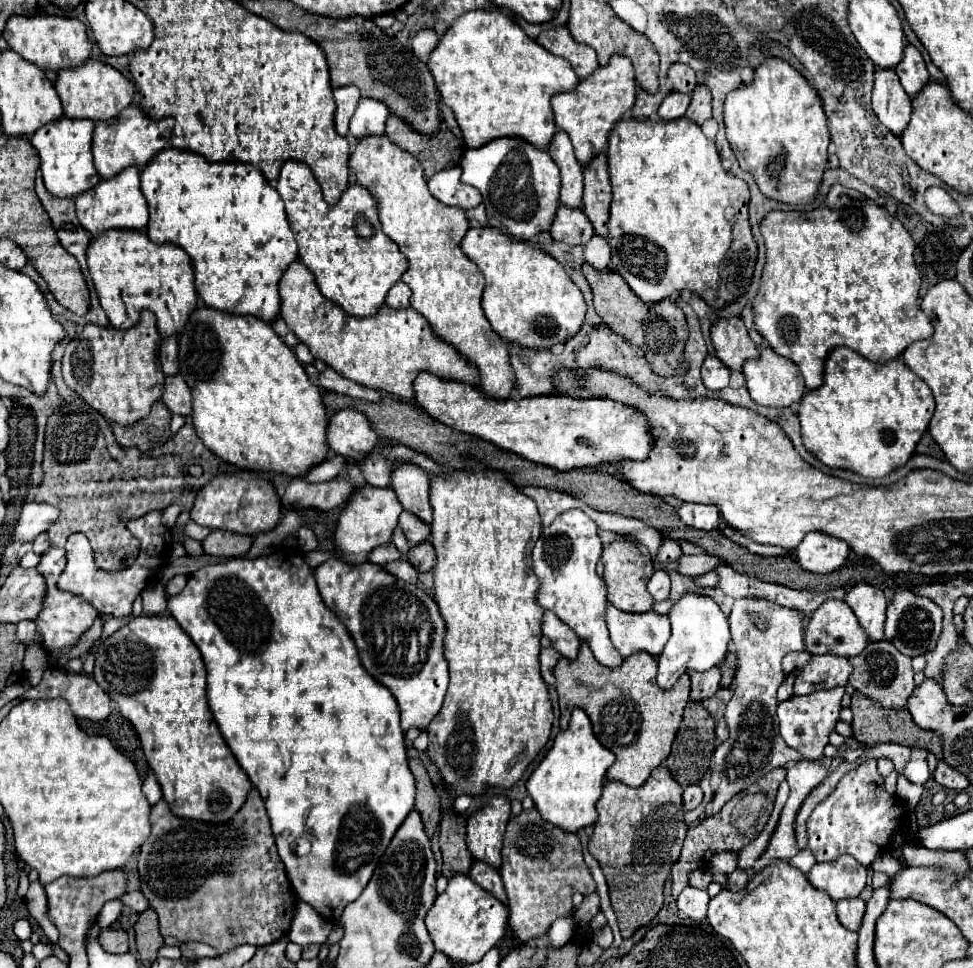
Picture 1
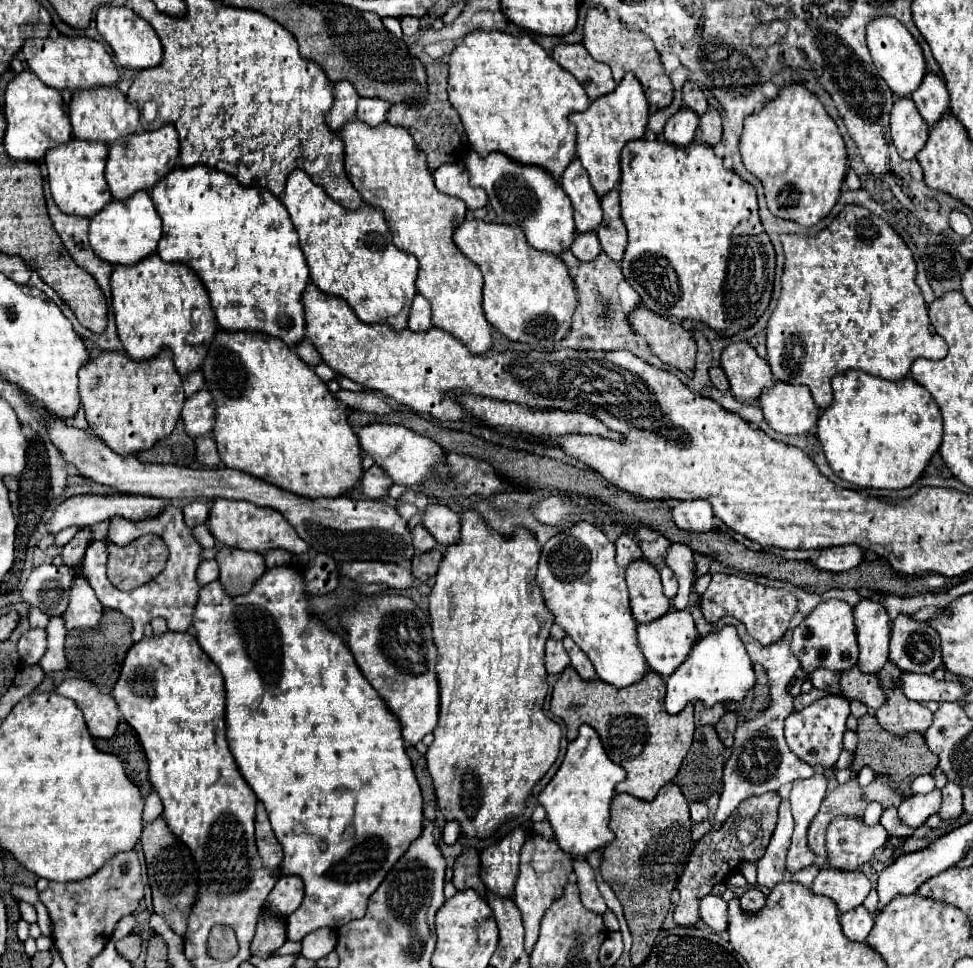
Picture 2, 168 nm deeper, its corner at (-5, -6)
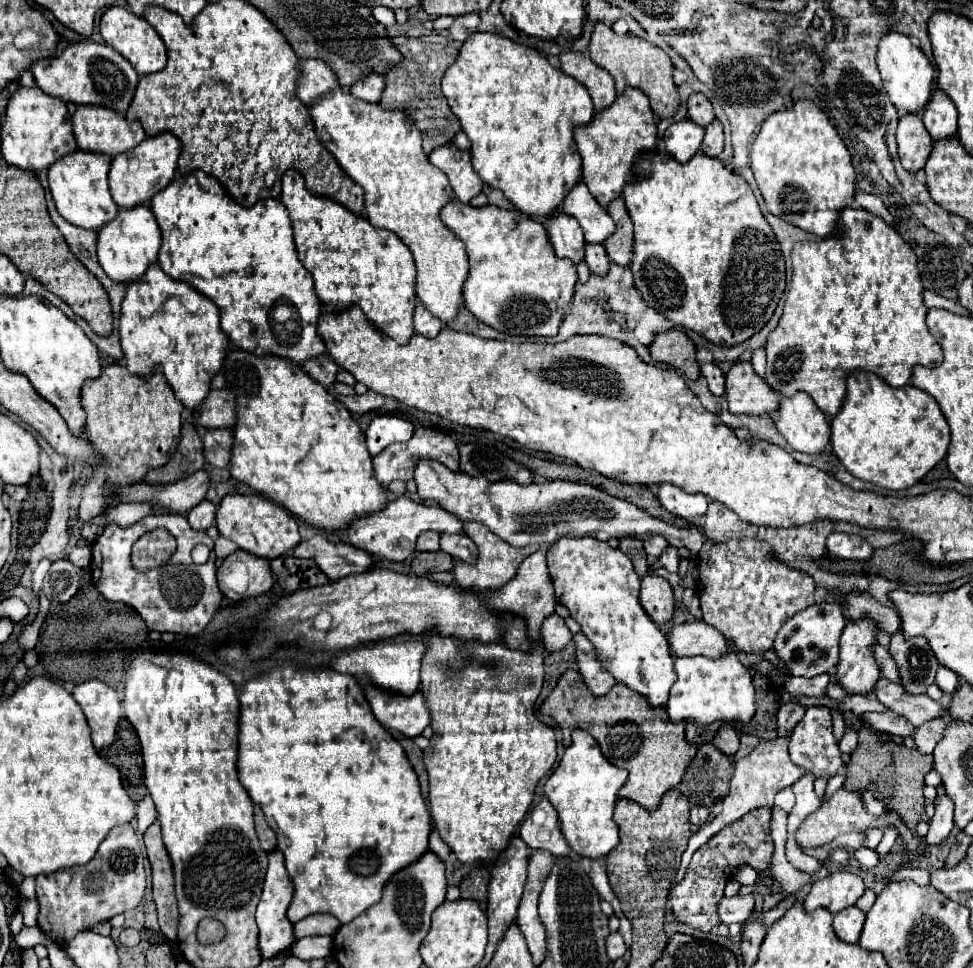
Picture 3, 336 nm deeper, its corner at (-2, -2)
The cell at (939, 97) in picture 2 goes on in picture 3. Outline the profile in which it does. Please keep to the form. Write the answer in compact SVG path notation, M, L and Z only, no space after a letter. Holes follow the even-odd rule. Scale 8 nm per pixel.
M932 89L930 101L922 109L922 121L936 141L952 137L956 133L956 107L942 89Z

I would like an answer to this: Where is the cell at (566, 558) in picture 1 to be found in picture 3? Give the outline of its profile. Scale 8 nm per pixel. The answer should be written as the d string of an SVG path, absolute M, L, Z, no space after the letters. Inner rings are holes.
M560 537L548 547L546 563L558 603L562 603L570 611L572 619L578 621L580 631L594 645L594 655L602 667L612 673L618 683L624 683L632 691L646 695L650 705L666 705L670 685L674 683L674 661L668 655L666 635L658 629L658 625L654 625L654 621L650 621L638 601L640 577L634 571L630 557L624 555L618 547L610 547L606 541L598 541L594 537Z

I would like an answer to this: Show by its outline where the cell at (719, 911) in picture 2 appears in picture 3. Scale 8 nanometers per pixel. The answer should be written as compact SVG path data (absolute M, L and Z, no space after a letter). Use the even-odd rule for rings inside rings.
M730 897L722 899L718 903L718 917L720 923L732 925L732 923L742 923L750 915L750 909L754 909L754 897Z

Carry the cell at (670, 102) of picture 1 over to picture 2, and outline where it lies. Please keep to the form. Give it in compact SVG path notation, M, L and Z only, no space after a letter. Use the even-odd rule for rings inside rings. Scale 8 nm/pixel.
M681 109L667 121L663 137L671 145L687 147L695 141L697 125L699 125L699 115L695 115L691 109Z

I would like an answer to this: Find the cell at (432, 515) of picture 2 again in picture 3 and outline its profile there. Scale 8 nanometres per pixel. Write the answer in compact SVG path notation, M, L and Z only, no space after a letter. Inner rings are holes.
M442 533L440 551L466 563L474 563L478 559L478 549L474 549L474 543L464 533Z

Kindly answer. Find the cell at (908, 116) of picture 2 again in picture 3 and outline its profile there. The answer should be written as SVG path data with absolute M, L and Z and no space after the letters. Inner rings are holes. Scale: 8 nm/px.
M906 113L900 117L896 129L896 141L902 167L906 171L922 169L932 151L932 137L918 115Z

